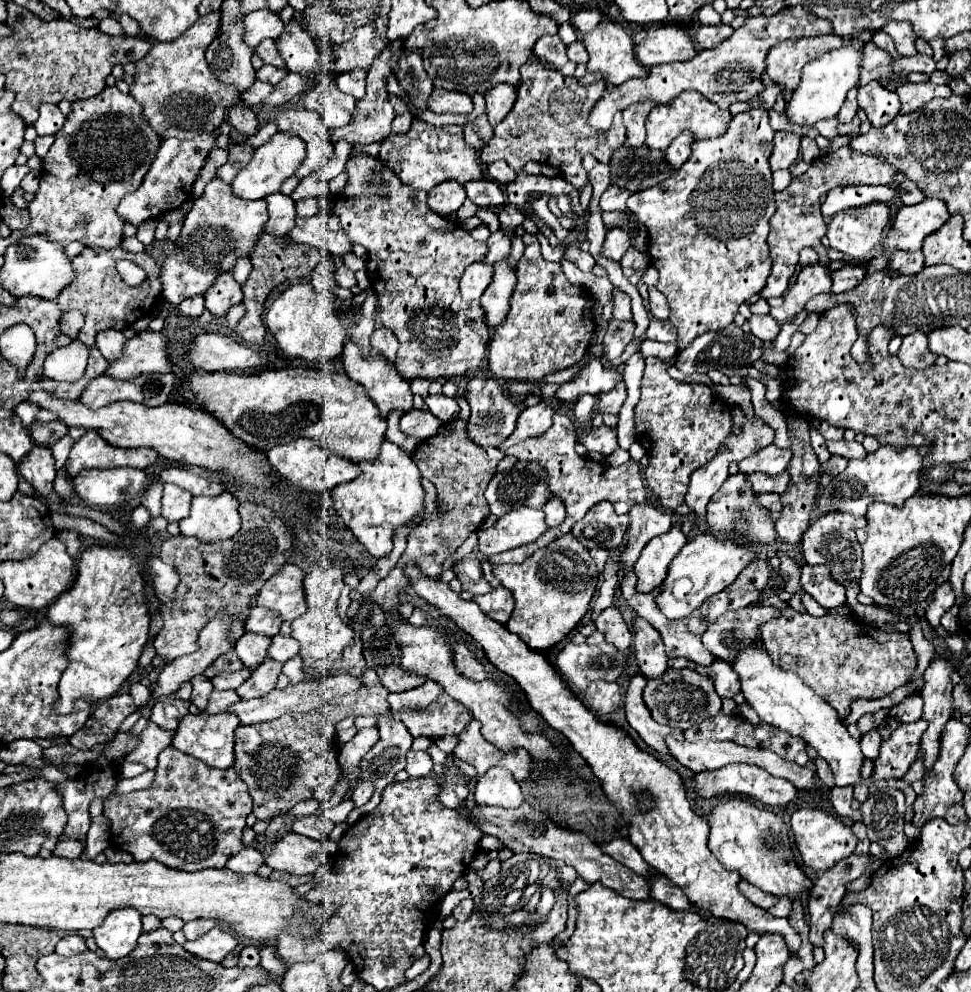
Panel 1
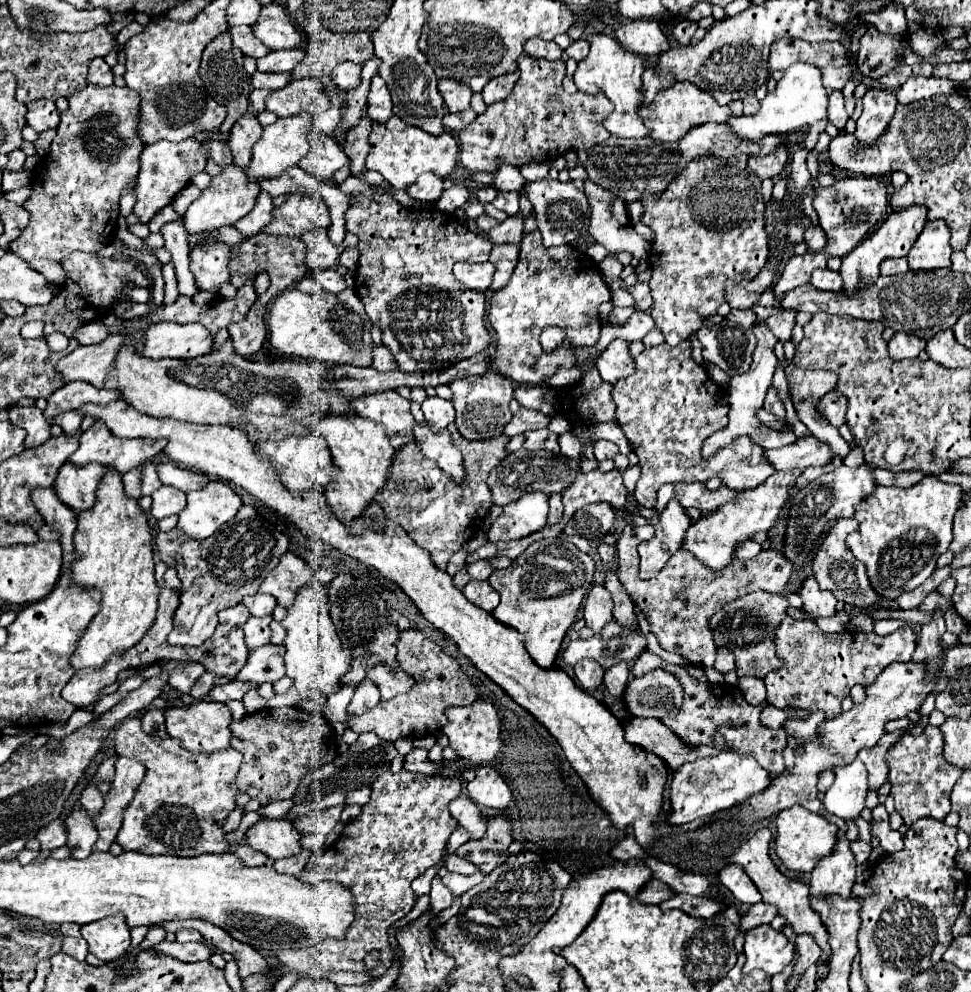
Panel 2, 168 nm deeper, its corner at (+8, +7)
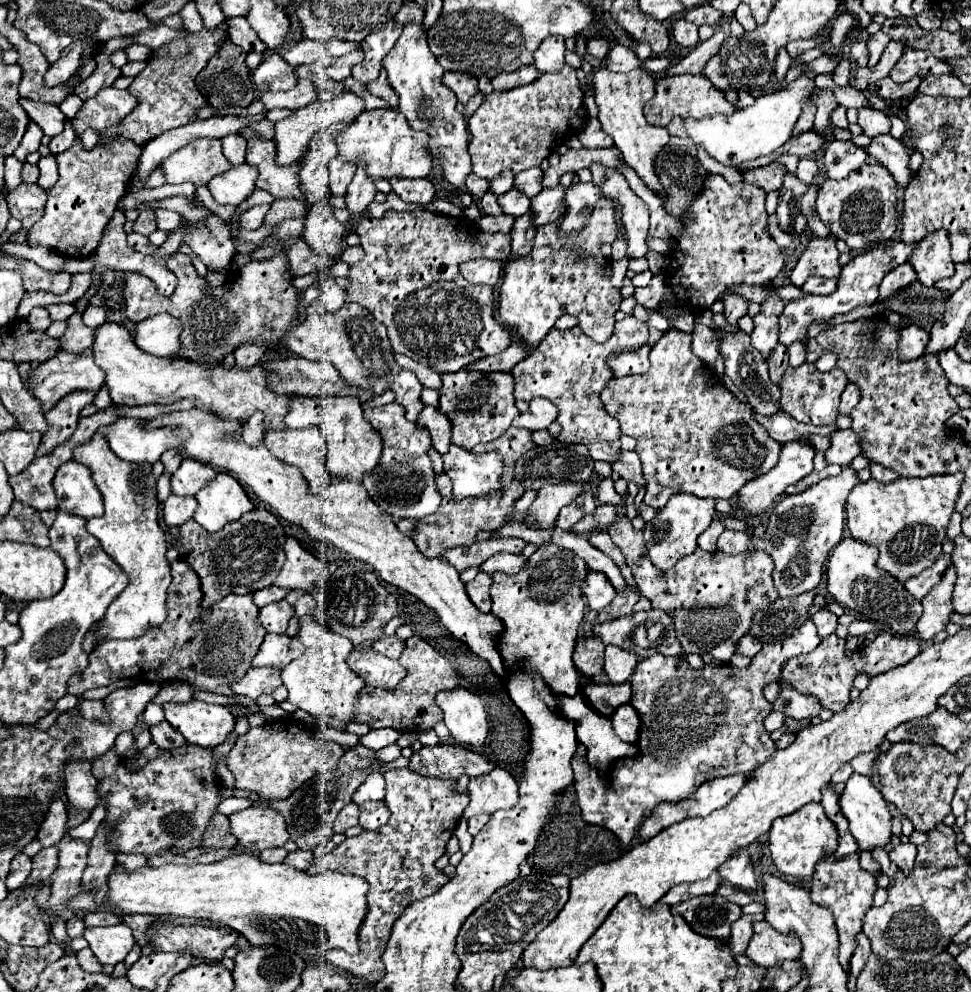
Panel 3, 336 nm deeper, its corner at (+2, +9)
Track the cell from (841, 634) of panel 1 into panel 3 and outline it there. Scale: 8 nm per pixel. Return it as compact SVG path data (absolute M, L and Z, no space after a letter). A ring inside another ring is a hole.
M880 632L876 640L872 640L866 648L846 652L846 640L838 638L836 634L830 634L822 638L818 648L810 654L802 654L796 658L790 658L782 664L780 672L780 686L782 688L794 688L800 694L812 694L820 700L822 708L828 708L832 712L842 712L846 704L850 702L850 690L854 684L854 678L860 672L866 672L868 676L876 676L882 672L888 672L892 668L898 668L902 664L908 664L916 654L920 652L920 642L914 636L896 636L890 632Z

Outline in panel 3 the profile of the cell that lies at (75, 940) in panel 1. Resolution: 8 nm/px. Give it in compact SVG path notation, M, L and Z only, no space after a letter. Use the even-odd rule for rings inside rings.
M84 948L84 950L80 950L80 952L76 954L76 958L78 958L80 966L82 966L86 972L100 972L100 970L102 970L100 962L96 960L96 956L92 954L92 950L90 950L90 948Z

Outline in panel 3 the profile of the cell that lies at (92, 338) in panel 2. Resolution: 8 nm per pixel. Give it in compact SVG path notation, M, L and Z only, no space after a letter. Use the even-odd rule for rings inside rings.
M76 312L68 318L68 328L60 340L62 340L62 350L82 352L82 348L90 348L94 344L94 330L82 324L80 312Z

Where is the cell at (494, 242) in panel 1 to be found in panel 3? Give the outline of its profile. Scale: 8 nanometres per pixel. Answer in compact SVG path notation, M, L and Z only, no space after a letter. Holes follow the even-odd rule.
M554 186L554 188L544 188L540 194L532 198L532 224L542 226L550 224L560 218L560 212L564 212L564 186Z

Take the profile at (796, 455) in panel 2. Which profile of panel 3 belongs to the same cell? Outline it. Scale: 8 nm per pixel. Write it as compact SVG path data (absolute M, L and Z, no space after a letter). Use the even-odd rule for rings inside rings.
M838 430L830 436L830 448L824 452L828 464L848 466L860 454L860 440L852 430Z

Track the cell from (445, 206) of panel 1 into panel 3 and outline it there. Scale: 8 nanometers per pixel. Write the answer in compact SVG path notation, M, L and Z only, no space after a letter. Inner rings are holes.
M392 178L390 180L392 190L404 200L404 202L418 202L418 204L428 204L434 200L436 190L430 180L400 180Z

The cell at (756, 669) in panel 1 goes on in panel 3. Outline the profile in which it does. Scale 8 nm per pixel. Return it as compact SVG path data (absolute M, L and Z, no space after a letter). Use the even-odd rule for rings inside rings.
M854 772L854 776L850 776L848 782L846 782L838 804L842 808L842 814L850 822L850 832L852 832L852 836L856 836L860 850L872 850L876 846L886 846L890 842L890 836L892 836L890 818L892 816L886 808L882 792L872 784L872 780L868 776Z

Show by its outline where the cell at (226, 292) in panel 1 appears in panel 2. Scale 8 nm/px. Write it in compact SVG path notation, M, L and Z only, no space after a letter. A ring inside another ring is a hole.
M206 242L190 250L190 272L202 290L218 288L230 280L230 248L222 242Z

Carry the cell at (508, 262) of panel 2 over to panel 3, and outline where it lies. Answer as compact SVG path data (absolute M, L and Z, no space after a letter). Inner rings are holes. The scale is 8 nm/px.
M528 214L516 218L516 222L514 222L514 226L512 226L512 232L510 232L510 236L512 236L510 256L512 256L512 258L528 256L528 250L532 250L532 242L534 242L536 228L532 228L530 222L532 222L532 220L528 220Z

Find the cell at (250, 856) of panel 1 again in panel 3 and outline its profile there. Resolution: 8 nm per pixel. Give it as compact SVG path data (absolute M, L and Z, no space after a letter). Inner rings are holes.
M270 848L270 850L262 850L260 852L260 860L262 862L268 862L268 864L282 862L286 856L288 856L288 852L284 848Z

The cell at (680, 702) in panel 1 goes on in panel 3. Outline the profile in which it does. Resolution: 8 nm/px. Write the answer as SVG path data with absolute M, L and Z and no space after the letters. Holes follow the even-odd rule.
M588 684L584 686L584 696L592 700L592 706L604 716L612 716L618 706L630 704L632 700L632 686L624 684Z

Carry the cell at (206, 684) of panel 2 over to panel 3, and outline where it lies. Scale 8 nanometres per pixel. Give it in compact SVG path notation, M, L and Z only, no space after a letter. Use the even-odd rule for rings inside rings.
M172 682L170 686L162 688L162 692L158 692L156 704L166 704L166 702L190 702L194 698L194 688L188 682Z

